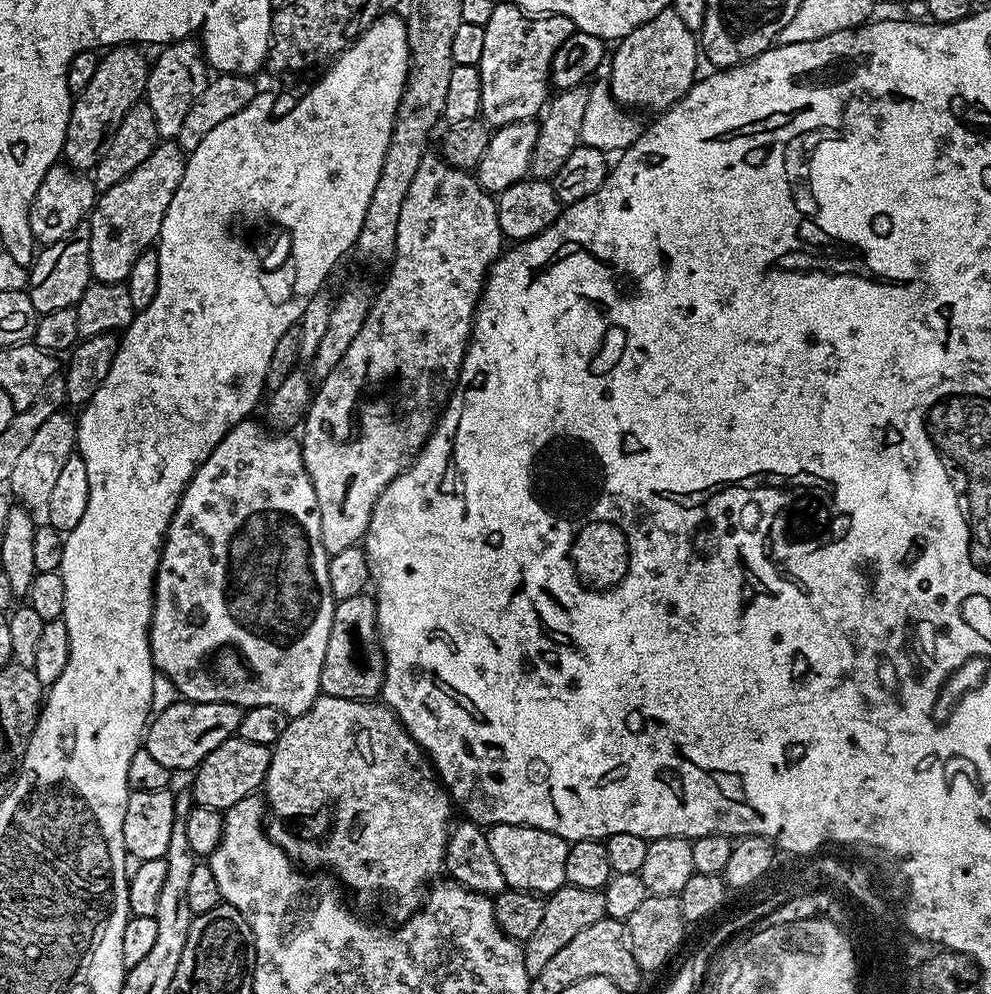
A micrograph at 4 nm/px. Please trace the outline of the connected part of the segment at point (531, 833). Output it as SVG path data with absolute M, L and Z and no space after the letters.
M493 824L487 833L490 851L494 853L498 870L502 870L502 878L507 887L537 894L551 894L564 887L569 841L558 838L558 834L521 824Z

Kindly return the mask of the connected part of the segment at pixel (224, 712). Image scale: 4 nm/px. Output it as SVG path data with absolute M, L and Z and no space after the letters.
M179 699L174 706L155 713L142 737L142 747L148 751L161 766L166 766L174 774L191 773L210 750L218 750L222 742L237 735L244 717L244 709L230 702L194 702Z

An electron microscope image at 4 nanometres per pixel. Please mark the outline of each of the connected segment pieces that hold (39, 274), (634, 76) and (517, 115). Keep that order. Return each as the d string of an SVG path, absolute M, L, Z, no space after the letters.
M79 224L66 238L47 245L44 253L30 264L26 291L30 302L34 302L37 313L53 312L77 304L92 280L90 266L90 226Z
M675 7L654 14L644 24L640 24L615 45L616 53L611 53L612 96L628 110L636 108L656 108L663 110L676 104L692 89L697 79L696 56L698 60L698 36L690 31L686 22L678 18Z
M511 2L497 3L494 14L490 14L490 22L484 24L486 42L478 65L482 78L480 116L485 124L498 129L510 122L536 120L543 113L550 99L550 77L554 54L558 46L562 46L562 42L566 42L566 38L573 36L577 30L576 23L565 16L538 16L523 12Z

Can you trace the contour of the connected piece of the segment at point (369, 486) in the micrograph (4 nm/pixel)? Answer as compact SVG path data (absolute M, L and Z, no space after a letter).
M429 154L422 158L422 164L418 166L418 174L414 174L414 182L410 182L410 190L406 194L406 202L402 202L402 214L398 218L398 238L396 239L396 253L392 256L392 263L390 271L392 273L388 276L388 281L384 284L384 289L381 292L375 293L372 301L372 309L370 314L366 314L366 322L362 322L362 330L358 330L357 336L354 337L354 342L350 342L350 347L346 349L346 354L342 358L342 362L338 362L338 366L334 366L334 370L330 370L328 377L319 381L318 387L315 389L312 397L312 404L308 407L308 414L305 416L302 423L302 451L304 453L304 465L310 474L310 482L314 486L314 495L318 498L318 514L322 518L322 546L326 546L329 556L338 554L347 548L355 548L363 541L364 535L368 532L368 527L372 521L372 511L374 510L374 502L378 502L378 498L386 490L386 486L390 482L394 482L394 478L398 478L398 474L405 472L411 464L416 461L416 455L424 448L424 443L428 440L428 435L432 429L436 427L437 420L440 419L440 413L443 412L444 407L448 405L448 399L452 396L452 389L456 387L457 380L460 379L460 367L464 361L464 355L468 349L468 342L472 338L472 323L476 317L476 308L480 305L480 296L484 292L484 282L488 275L488 271L492 269L492 265L500 259L502 255L502 247L500 243L505 243L506 237L501 234L498 226L498 210L496 209L496 200L493 193L488 192L482 187L471 171L463 168L455 168L453 164L448 163L447 160L441 158L439 155Z

